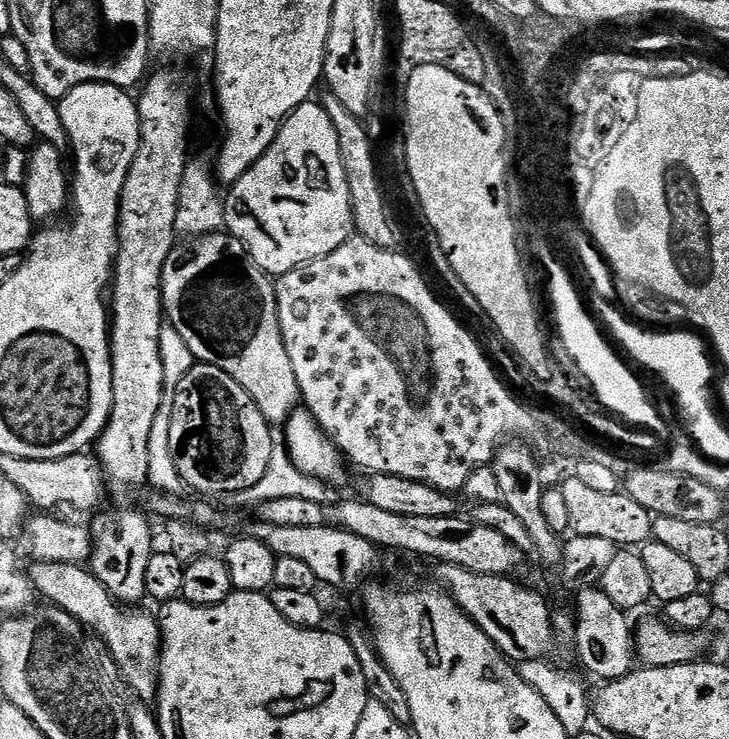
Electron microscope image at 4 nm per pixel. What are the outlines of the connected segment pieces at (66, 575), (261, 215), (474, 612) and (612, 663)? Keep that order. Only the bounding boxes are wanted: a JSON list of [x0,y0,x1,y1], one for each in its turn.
[[30,560,160,701],[224,102,354,278],[435,563,556,662],[576,586,634,682]]

